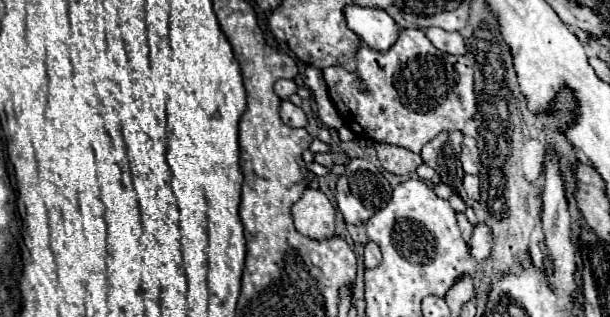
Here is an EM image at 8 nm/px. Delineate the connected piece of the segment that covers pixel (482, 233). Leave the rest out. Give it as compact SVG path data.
M480 221L476 227L474 227L474 233L472 233L472 239L470 239L470 251L474 253L474 257L478 261L486 259L492 251L492 233L490 233L490 227Z

